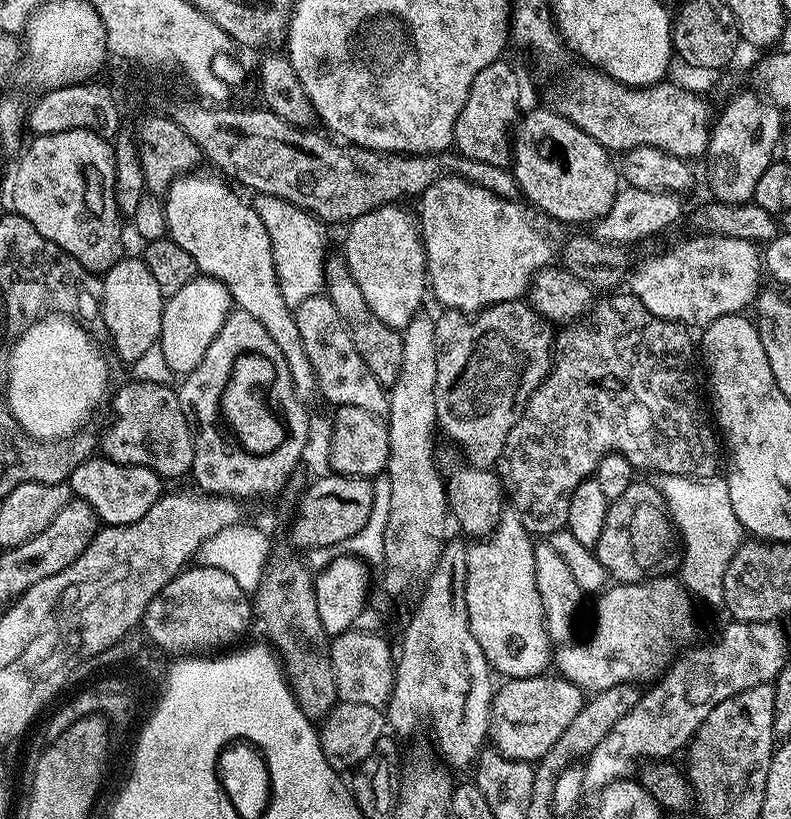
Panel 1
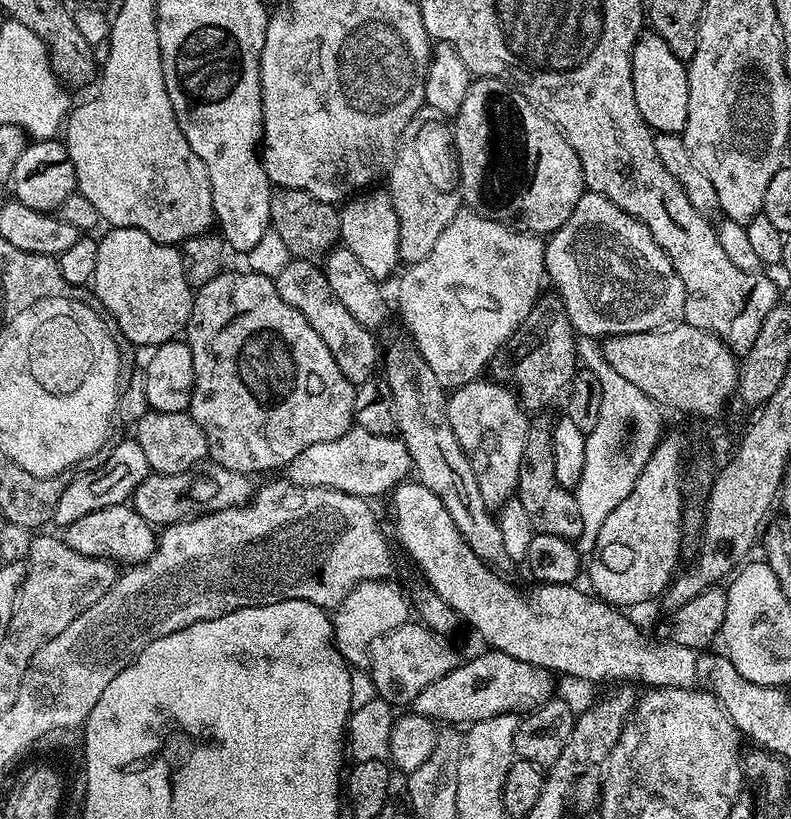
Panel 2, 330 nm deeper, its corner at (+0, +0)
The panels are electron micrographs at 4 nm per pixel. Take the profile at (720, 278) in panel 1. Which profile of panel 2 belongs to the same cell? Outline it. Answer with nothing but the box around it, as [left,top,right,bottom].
[544,191,686,337]

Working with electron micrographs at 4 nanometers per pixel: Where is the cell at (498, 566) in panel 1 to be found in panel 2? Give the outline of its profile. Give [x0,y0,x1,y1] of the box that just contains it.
[448,378,530,510]

